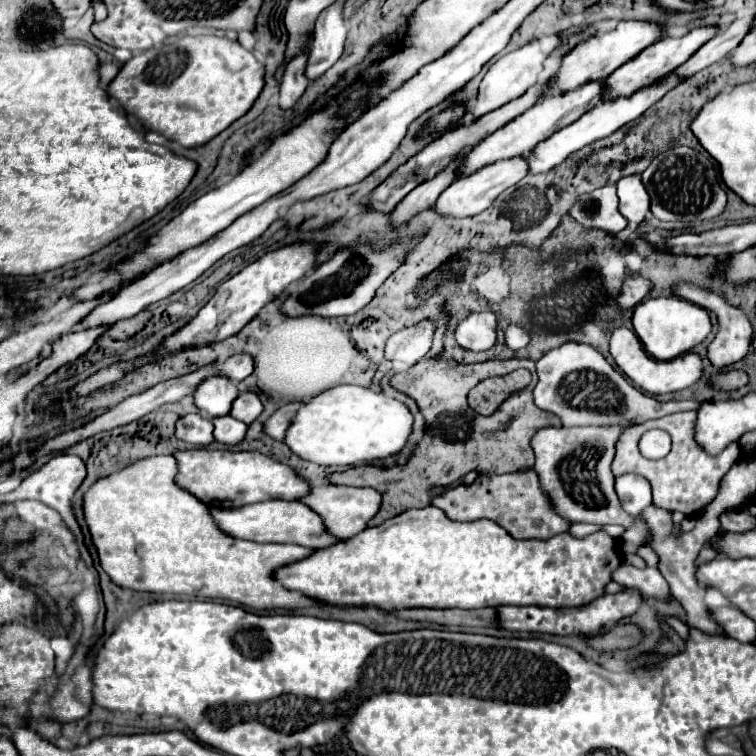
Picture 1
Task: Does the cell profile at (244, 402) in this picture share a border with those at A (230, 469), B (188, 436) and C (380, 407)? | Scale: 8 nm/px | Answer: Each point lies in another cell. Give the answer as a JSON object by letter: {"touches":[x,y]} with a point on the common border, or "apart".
{"A":"apart","B":"apart","C":"apart"}

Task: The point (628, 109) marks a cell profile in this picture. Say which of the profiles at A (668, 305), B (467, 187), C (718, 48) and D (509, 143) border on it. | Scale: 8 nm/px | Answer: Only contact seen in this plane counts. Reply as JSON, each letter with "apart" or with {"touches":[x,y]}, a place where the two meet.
{"A":"apart","B":{"touches":[526,164]},"C":{"touches":[676,76]},"D":{"touches":[562,127]}}

